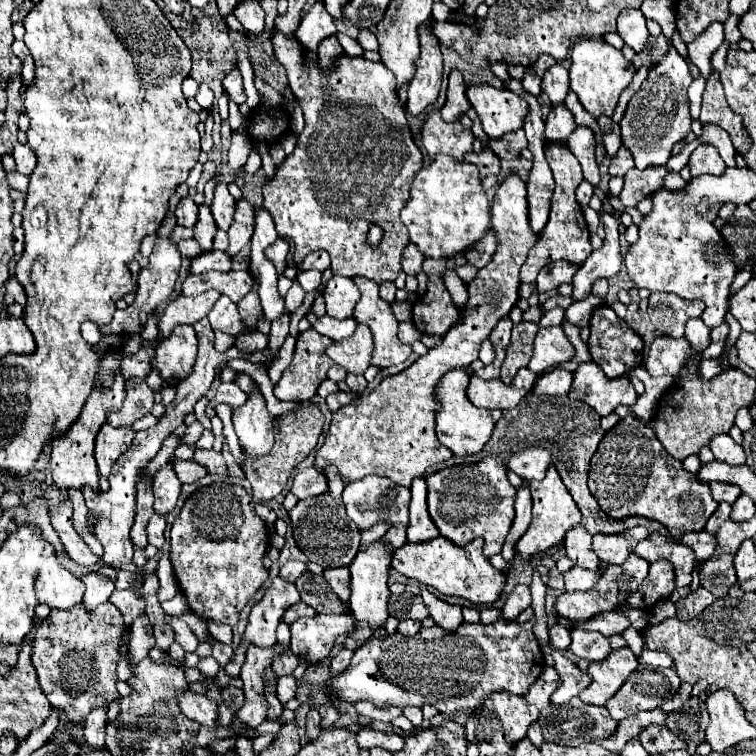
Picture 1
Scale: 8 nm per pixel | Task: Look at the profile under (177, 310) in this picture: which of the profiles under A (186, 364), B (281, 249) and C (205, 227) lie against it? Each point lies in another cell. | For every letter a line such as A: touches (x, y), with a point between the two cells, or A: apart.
A: touches (171, 332)
B: apart
C: apart

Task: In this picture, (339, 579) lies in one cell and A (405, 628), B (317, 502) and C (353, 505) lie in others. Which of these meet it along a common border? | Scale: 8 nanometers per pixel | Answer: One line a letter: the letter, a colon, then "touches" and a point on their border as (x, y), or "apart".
A: apart
B: touches (336, 567)
C: apart

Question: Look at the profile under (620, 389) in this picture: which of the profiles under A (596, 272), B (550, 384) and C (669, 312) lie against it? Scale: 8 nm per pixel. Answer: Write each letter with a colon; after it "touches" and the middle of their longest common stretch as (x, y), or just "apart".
A: apart
B: touches (571, 383)
C: apart

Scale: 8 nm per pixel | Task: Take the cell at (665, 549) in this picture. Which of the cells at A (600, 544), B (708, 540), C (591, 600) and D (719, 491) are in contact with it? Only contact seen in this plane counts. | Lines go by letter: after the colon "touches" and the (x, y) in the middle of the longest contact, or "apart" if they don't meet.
A: touches (640, 541)
B: touches (691, 549)
C: touches (641, 557)
D: apart

